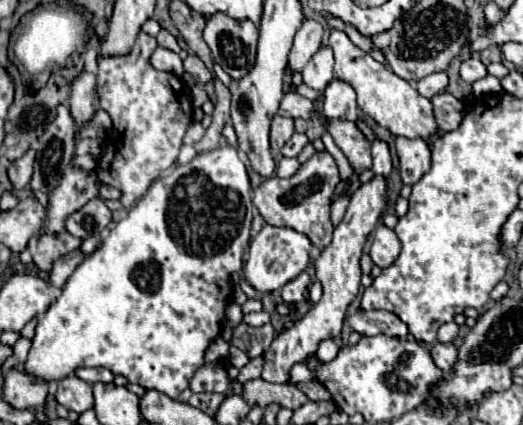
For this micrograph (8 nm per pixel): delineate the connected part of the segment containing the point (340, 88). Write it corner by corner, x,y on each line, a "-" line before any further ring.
334,77
326,91
324,91
324,111
320,113
320,121
324,121
324,117
342,117
342,119
350,119
356,121
358,119
358,105
356,105
356,95
354,89
350,87
350,83

